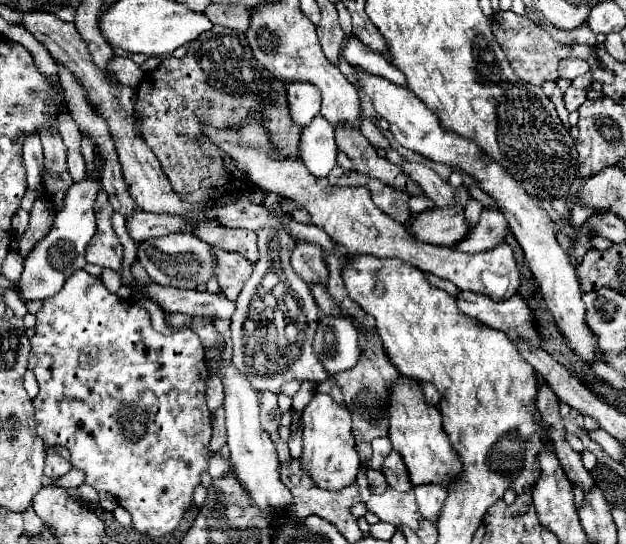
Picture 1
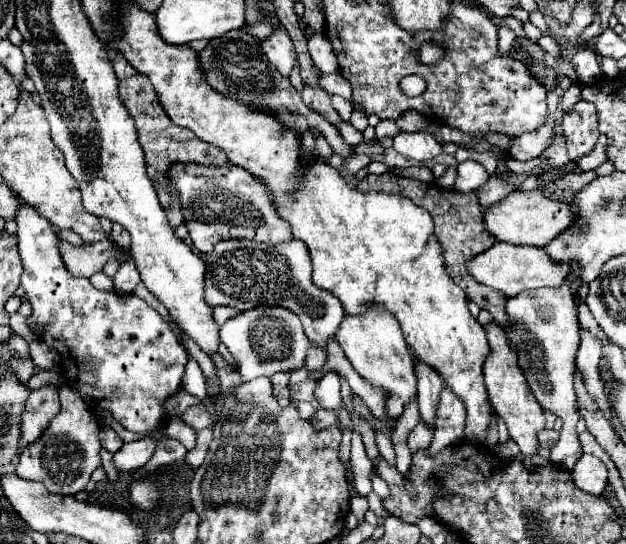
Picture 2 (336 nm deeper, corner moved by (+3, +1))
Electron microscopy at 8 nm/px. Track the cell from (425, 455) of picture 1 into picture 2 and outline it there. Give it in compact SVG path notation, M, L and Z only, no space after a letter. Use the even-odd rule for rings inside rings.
M370 308L358 316L346 314L342 326L338 328L336 340L354 370L372 386L384 388L386 414L392 422L398 422L404 414L404 406L416 398L416 360L410 354L400 324L394 320L394 316L382 308Z

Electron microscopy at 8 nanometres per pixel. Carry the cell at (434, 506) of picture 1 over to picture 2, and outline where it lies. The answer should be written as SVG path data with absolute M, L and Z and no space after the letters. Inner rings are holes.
M416 362L416 376L418 376L418 408L420 408L420 422L436 428L436 408L440 400L440 392L444 388L442 378L434 368L424 362Z

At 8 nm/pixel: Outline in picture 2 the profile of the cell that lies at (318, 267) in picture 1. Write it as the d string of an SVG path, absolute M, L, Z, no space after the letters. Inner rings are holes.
M174 164L168 176L176 184L184 224L188 226L194 248L200 254L210 254L210 248L220 240L248 238L266 244L282 244L284 240L294 238L290 224L276 214L270 190L240 166L226 164L214 168L200 164Z

